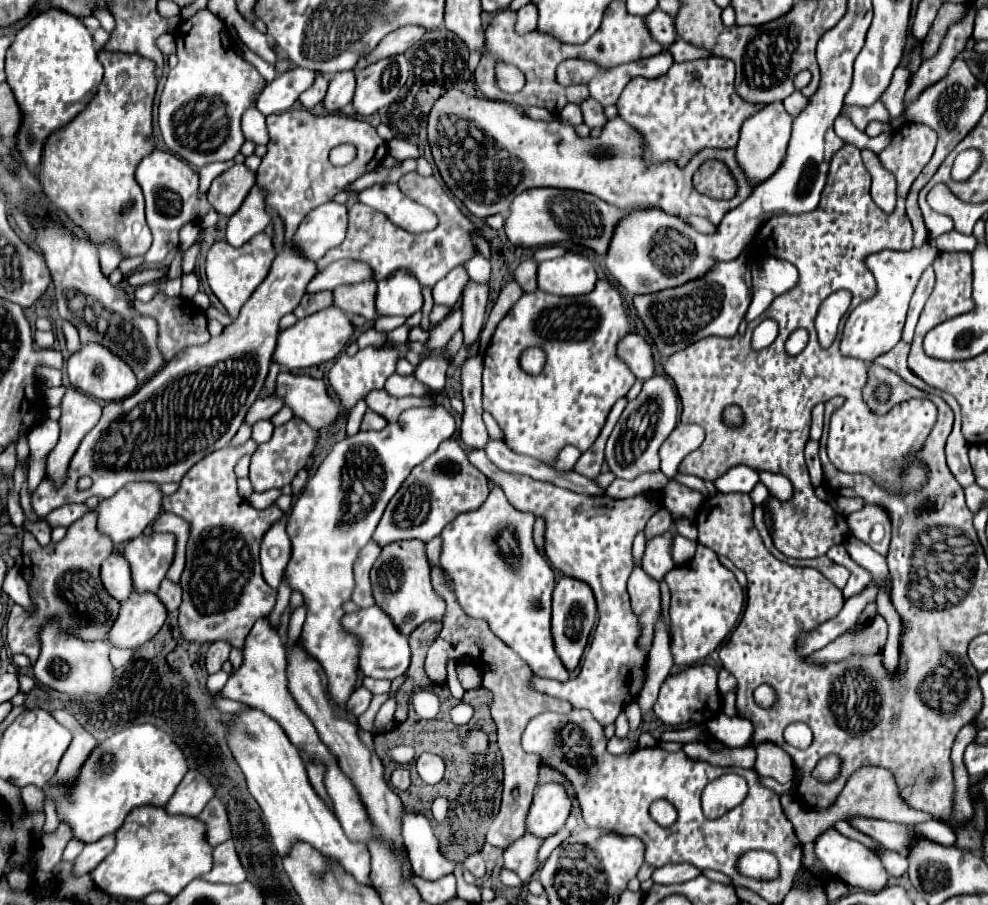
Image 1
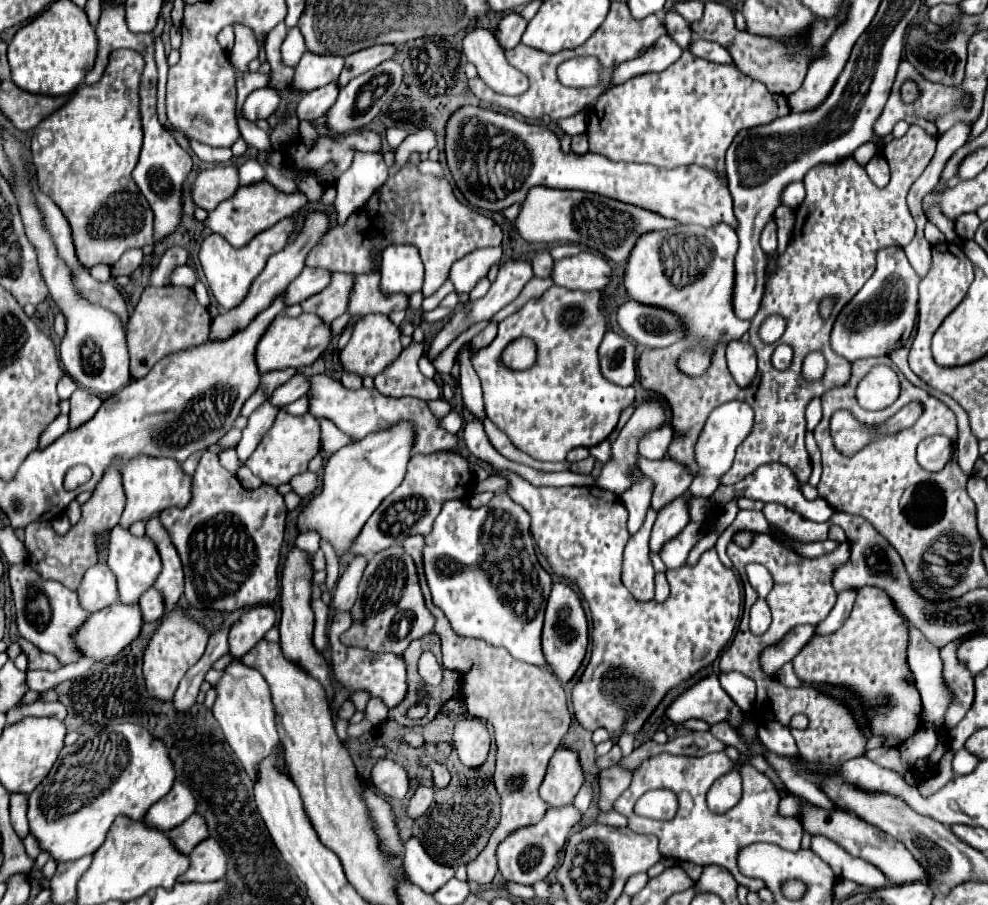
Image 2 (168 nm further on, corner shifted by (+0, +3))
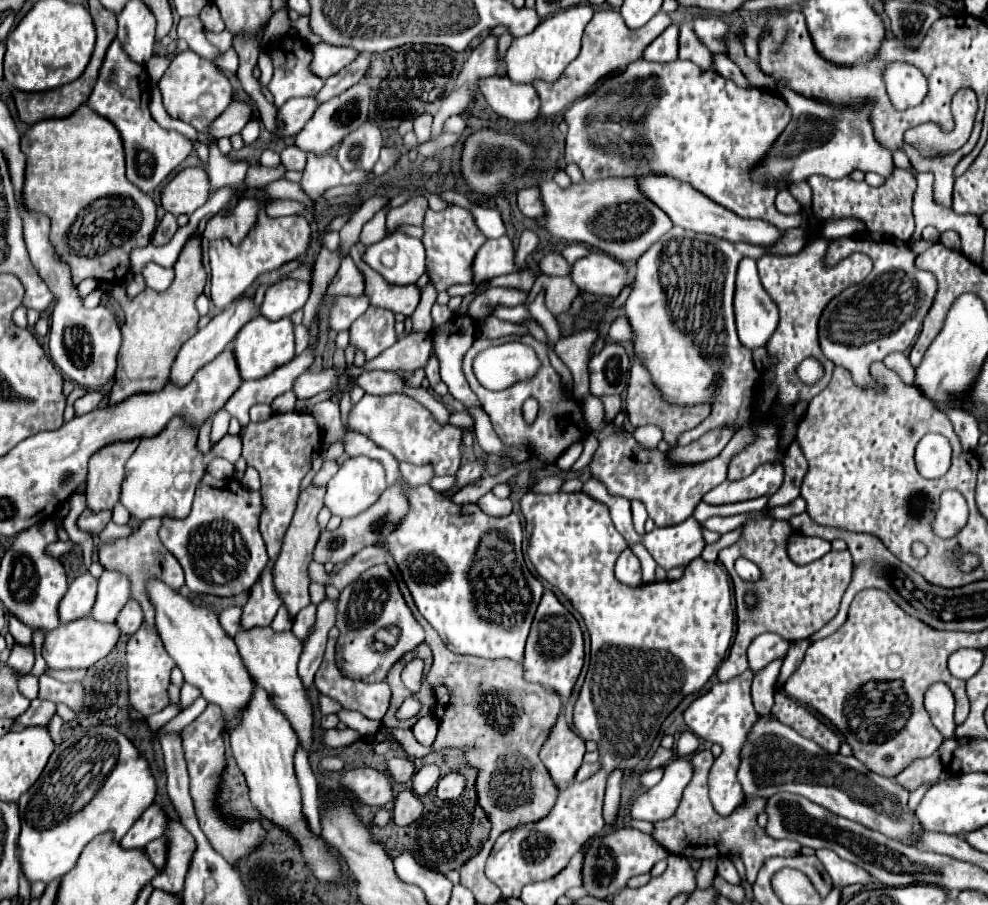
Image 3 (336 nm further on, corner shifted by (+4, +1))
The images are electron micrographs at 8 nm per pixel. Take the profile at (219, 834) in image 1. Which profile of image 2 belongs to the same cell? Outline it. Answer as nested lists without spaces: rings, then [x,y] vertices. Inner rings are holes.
[[[199,814],[189,816],[189,820],[185,820],[185,824],[167,832],[167,838],[181,854],[189,854],[191,848],[195,844],[199,844],[201,840],[205,840],[207,836],[209,836],[209,832],[207,832],[205,820]]]

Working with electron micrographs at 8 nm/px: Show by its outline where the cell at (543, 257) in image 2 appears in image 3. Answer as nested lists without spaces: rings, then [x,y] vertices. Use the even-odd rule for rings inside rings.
[[[547,254],[539,262],[539,270],[547,276],[567,276],[571,266],[561,258],[561,254]]]

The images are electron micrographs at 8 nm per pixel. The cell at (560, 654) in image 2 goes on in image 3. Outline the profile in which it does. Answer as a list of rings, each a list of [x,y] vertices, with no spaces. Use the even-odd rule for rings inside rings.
[[[545,590],[541,604],[537,608],[531,634],[525,646],[523,668],[525,668],[525,680],[539,682],[541,686],[555,690],[563,698],[569,698],[583,668],[583,634],[579,622],[551,590]]]

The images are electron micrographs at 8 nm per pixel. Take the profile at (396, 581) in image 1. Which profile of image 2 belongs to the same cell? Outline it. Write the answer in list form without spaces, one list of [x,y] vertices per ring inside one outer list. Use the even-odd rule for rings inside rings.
[[[393,546],[371,558],[369,566],[363,572],[357,602],[351,608],[351,616],[353,616],[353,624],[341,636],[341,642],[345,646],[357,646],[357,648],[365,648],[371,652],[393,652],[393,654],[401,656],[411,640],[417,640],[433,630],[435,620],[433,620],[431,612],[425,608],[423,594],[421,594],[421,588],[417,582],[415,564],[403,548]],[[399,614],[407,616],[407,620],[409,620],[409,632],[401,640],[397,640],[393,636],[395,620],[399,618]]]

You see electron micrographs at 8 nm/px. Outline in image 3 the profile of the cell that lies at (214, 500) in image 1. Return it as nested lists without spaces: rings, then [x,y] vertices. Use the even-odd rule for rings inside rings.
[[[209,472],[203,474],[201,482],[197,484],[195,500],[193,500],[193,510],[187,518],[177,520],[177,518],[161,518],[161,528],[159,528],[159,538],[165,544],[165,548],[179,560],[185,572],[185,586],[193,594],[213,594],[213,596],[237,596],[243,590],[251,588],[263,568],[269,562],[267,550],[263,536],[259,532],[259,518],[261,512],[265,510],[261,492],[251,492],[245,490],[237,480],[225,478],[217,480]]]

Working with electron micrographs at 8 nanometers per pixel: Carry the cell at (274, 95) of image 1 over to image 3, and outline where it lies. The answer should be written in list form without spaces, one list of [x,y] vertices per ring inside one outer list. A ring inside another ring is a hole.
[[[233,100],[229,108],[213,122],[213,136],[229,138],[233,134],[239,134],[249,120],[253,120],[253,106],[243,100]]]

